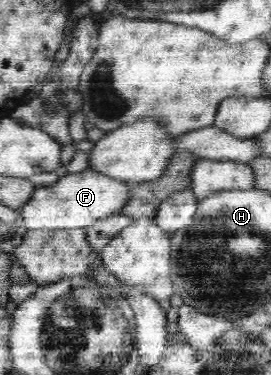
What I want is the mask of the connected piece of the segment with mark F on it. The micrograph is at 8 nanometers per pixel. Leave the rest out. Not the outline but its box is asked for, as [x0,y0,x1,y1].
[19,169,136,229]

